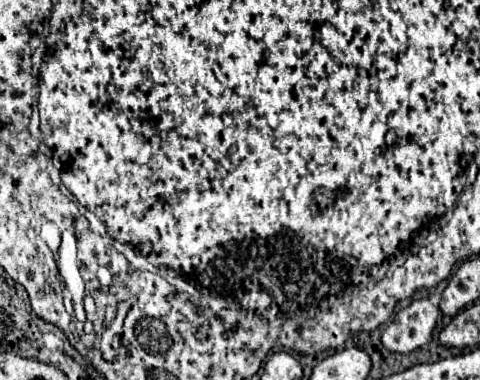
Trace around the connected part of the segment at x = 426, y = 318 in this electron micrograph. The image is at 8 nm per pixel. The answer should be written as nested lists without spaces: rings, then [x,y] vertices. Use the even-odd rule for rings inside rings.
[[[430,298],[414,300],[402,308],[382,334],[382,346],[390,352],[410,354],[416,348],[432,340],[436,322],[440,320],[440,308]]]

